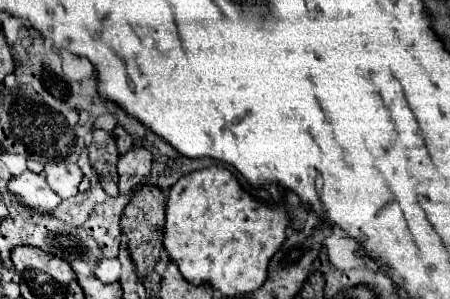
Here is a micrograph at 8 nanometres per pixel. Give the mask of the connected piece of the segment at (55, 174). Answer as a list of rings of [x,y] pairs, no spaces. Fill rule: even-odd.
[[[46,164],[44,166],[46,182],[48,186],[60,196],[60,198],[70,198],[78,194],[78,184],[82,180],[82,172],[78,164]]]

